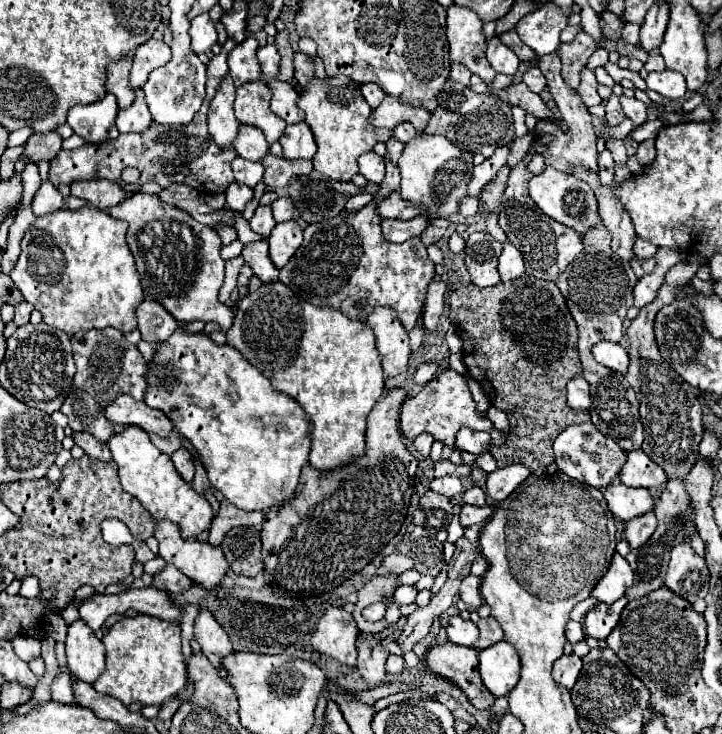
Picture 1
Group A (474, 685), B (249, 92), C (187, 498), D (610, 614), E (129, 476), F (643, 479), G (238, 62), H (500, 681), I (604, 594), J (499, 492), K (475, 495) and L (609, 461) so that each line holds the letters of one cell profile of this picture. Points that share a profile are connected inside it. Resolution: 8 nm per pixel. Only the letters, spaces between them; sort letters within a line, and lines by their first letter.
A
B
C E
D
F
G
H
I
J
K
L

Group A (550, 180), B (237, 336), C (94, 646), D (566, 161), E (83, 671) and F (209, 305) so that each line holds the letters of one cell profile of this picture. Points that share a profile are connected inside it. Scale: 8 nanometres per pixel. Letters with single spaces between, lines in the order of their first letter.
A
B
C E
D
F

